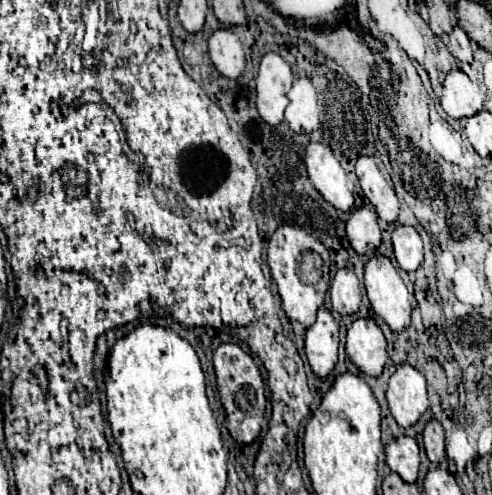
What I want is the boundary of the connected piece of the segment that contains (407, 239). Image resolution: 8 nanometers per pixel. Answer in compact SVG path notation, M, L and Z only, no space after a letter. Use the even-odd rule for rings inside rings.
M397 225L391 233L393 237L393 251L399 267L407 273L413 273L423 263L423 241L413 227Z

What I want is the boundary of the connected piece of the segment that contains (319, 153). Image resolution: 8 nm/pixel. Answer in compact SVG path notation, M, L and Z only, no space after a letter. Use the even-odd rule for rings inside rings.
M309 143L305 165L313 187L323 195L327 203L339 211L353 209L355 197L347 185L347 175L327 145Z

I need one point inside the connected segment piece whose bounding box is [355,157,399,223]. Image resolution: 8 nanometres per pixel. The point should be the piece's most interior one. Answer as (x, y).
(377, 190)

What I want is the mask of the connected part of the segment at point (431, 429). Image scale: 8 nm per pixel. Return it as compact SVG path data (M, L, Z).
M429 421L423 431L425 453L431 463L441 463L445 459L445 433L439 421Z

